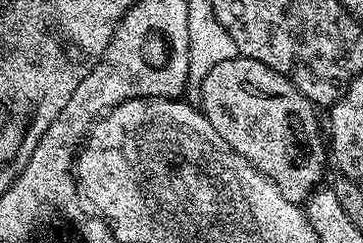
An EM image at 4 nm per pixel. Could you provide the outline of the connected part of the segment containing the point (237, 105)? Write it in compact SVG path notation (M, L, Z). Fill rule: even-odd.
M238 55L227 62L218 63L208 72L199 86L201 101L199 108L205 117L219 131L219 135L240 157L247 159L257 168L257 172L268 177L279 187L283 199L293 205L301 205L309 200L313 190L322 184L321 176L327 165L327 145L323 140L323 125L317 122L318 110L297 90L286 77L271 71L263 63L250 57Z

